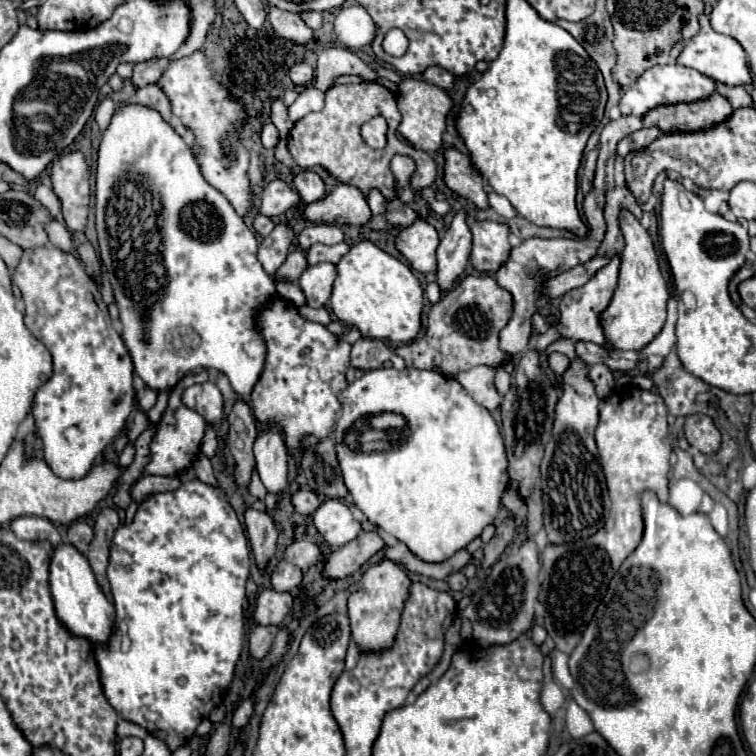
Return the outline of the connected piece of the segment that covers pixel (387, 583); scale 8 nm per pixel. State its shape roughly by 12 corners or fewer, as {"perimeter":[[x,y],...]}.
{"perimeter":[[390,559],[364,571],[348,599],[362,653],[386,651],[410,597]]}

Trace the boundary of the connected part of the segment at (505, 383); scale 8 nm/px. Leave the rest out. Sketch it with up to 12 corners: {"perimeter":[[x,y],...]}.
{"perimeter":[[500,367],[494,379],[498,393],[508,393],[510,375]]}

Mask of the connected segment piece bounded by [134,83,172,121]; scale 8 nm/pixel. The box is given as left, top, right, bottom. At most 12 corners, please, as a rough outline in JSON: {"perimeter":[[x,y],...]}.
{"perimeter":[[158,83],[140,87],[134,101],[170,121],[170,99]]}

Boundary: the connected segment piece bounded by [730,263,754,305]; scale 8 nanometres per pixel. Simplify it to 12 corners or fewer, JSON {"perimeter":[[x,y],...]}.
{"perimeter":[[748,263],[736,271],[730,281],[730,297],[740,305],[740,295],[736,287],[740,281],[748,279],[754,271]]}

